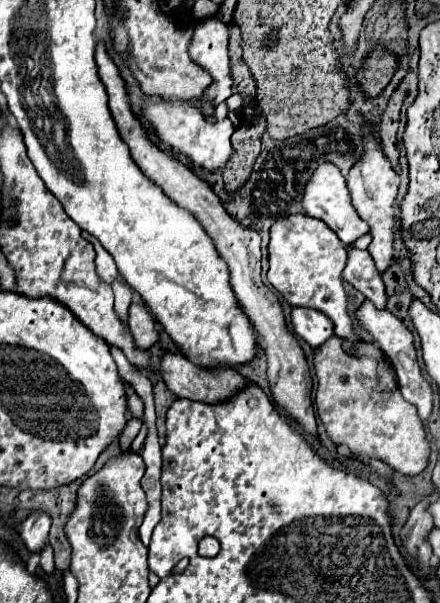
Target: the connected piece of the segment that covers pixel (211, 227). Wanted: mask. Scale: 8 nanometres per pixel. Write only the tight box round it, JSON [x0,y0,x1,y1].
[95,42,317,436]

